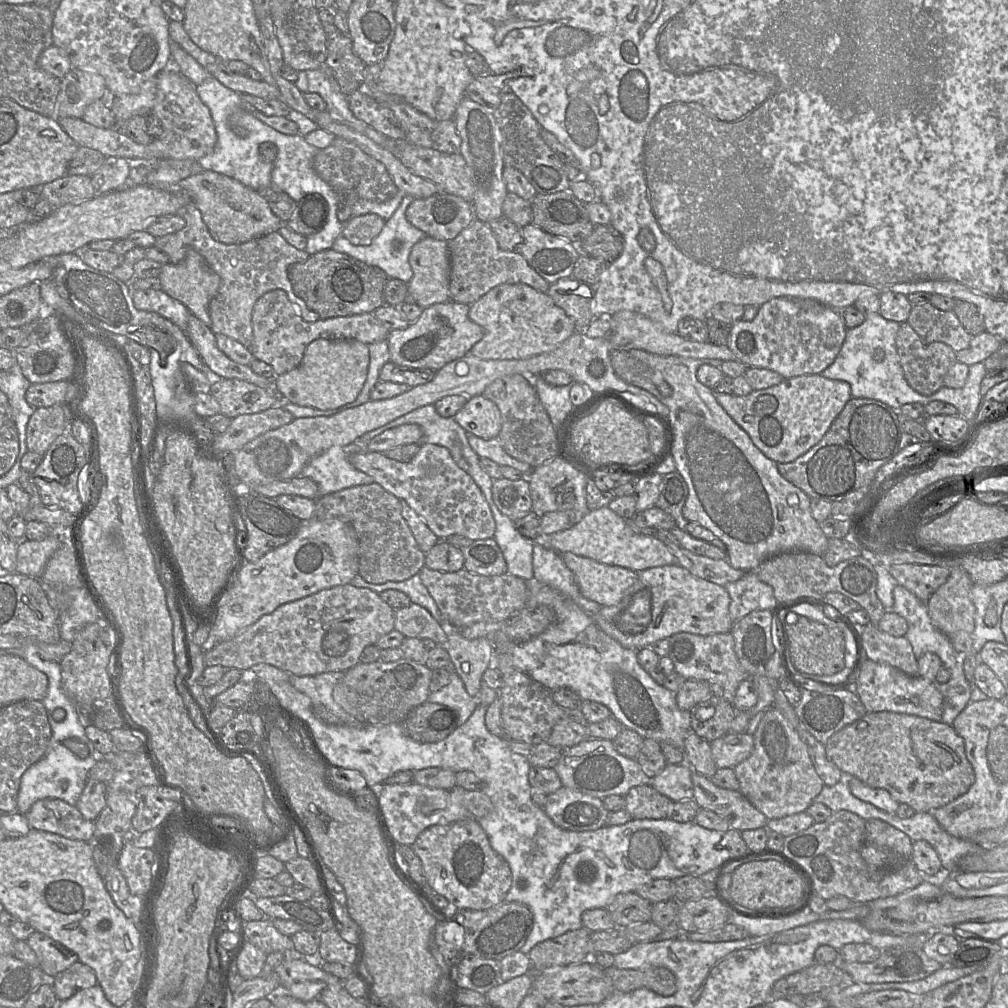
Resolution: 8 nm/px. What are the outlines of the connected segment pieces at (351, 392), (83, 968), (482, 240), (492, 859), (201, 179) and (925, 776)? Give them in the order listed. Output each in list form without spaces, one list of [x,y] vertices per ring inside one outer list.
[[[316,339],[305,349],[300,364],[278,375],[275,384],[284,401],[320,410],[334,409],[357,399],[368,375],[369,345],[357,340]]]
[[[80,960],[48,980],[59,1001],[71,997],[82,989],[98,984],[94,970]]]
[[[475,219],[448,243],[450,254],[450,300],[471,305],[500,284],[526,284],[547,293],[550,284],[517,251],[500,249],[488,223]]]
[[[475,818],[430,826],[411,847],[422,861],[429,885],[457,909],[486,910],[505,901],[512,886],[511,869],[491,847],[486,832]]]
[[[204,170],[201,173],[193,174],[180,180],[177,187],[181,192],[187,194],[191,202],[199,209],[213,239],[223,244],[245,243],[278,231],[283,226],[283,222],[272,212],[262,192],[257,192],[241,182],[220,173]]]
[[[891,711],[867,712],[861,719],[846,725],[841,730],[834,733],[826,742],[825,750],[827,758],[832,761],[843,772],[845,776],[853,776],[861,780],[863,783],[873,788],[881,788],[887,790],[898,803],[905,803],[911,806],[916,812],[930,812],[943,807],[965,794],[975,782],[974,769],[967,759],[965,752],[965,741],[955,731],[952,725],[943,723],[942,721],[933,721],[925,717],[910,715],[905,713],[896,713]]]

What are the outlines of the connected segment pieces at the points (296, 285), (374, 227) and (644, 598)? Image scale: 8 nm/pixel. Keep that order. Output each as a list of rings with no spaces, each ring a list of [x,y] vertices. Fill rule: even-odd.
[[[327,249],[310,255],[304,262],[288,267],[288,278],[294,294],[302,299],[307,308],[316,312],[321,320],[374,313],[384,304],[384,289],[390,279],[379,267],[366,264],[346,254]]]
[[[377,214],[351,218],[343,225],[342,236],[353,245],[367,246],[379,235],[385,223],[386,221]]]
[[[674,564],[638,572],[637,581],[626,591],[618,604],[602,606],[596,614],[590,616],[604,633],[623,647],[638,651],[681,632],[698,635],[731,632],[733,620],[729,613],[730,603],[731,598],[724,586],[699,578],[679,564]]]

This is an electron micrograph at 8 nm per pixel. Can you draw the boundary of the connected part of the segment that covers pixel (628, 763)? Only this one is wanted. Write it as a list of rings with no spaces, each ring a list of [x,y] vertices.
[[[588,738],[579,744],[566,748],[554,767],[562,786],[596,798],[604,799],[610,795],[625,796],[628,791],[641,784],[649,784],[647,775],[636,759],[618,753],[611,740]]]

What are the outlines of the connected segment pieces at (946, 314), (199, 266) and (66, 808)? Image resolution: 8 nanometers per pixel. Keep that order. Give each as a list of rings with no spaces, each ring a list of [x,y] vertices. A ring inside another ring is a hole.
[[[931,302],[912,306],[907,322],[926,343],[942,342],[955,352],[967,348],[973,337],[952,310],[940,310]]]
[[[188,248],[184,259],[178,264],[166,263],[160,269],[161,290],[170,297],[183,303],[192,315],[210,327],[209,303],[216,295],[221,284],[220,276],[206,263],[204,258],[193,248]]]
[[[57,798],[36,801],[24,815],[31,829],[73,840],[89,842],[95,830],[94,821],[85,819],[76,806]]]

